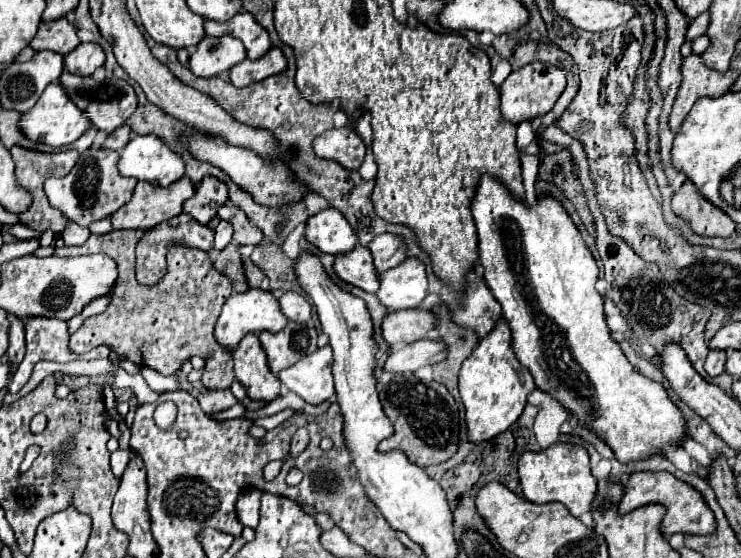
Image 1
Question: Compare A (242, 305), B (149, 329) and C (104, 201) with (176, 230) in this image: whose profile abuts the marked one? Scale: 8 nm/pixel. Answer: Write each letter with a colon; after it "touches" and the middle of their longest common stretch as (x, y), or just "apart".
A: apart
B: touches (166, 260)
C: apart

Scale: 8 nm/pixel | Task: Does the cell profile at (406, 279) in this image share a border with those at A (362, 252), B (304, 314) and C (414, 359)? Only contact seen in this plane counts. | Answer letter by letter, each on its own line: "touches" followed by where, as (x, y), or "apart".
A: touches (379, 283)
B: apart
C: apart

